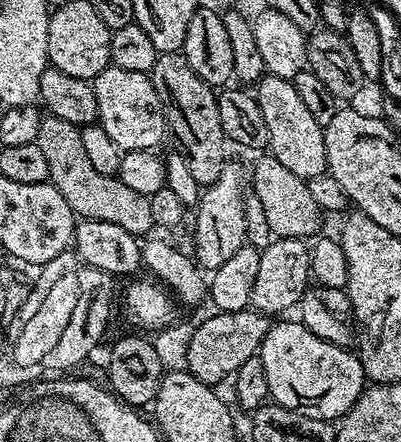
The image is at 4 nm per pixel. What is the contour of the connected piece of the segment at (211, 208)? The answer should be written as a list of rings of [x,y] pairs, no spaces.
[[[232,161],[225,162],[222,177],[203,188],[200,202],[194,208],[196,214],[196,251],[194,258],[201,268],[215,269],[237,251],[246,246],[246,209],[244,192],[246,171],[235,167]]]

